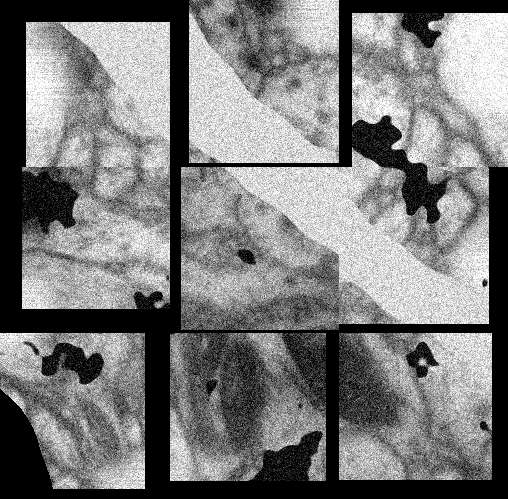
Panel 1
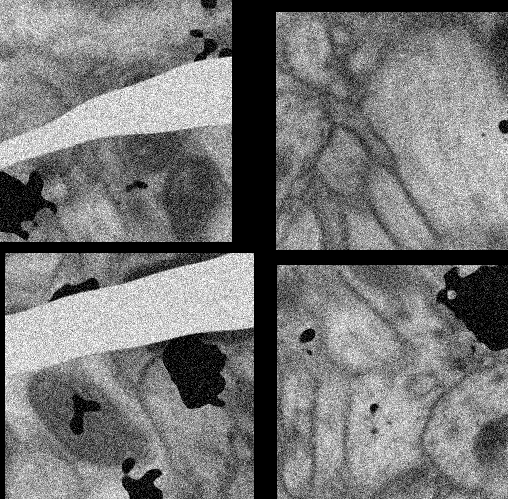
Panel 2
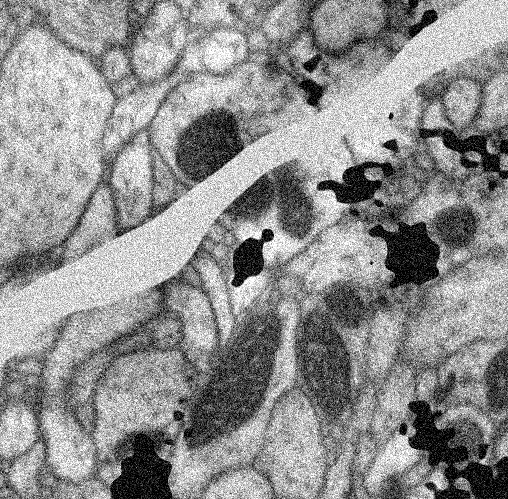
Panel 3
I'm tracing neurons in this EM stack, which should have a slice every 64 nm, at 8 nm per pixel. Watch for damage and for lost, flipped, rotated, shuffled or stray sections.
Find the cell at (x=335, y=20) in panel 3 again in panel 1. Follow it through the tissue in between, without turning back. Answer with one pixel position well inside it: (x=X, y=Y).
(x=128, y=104)

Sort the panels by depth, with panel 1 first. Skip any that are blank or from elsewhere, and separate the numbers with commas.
1, 2, 3

